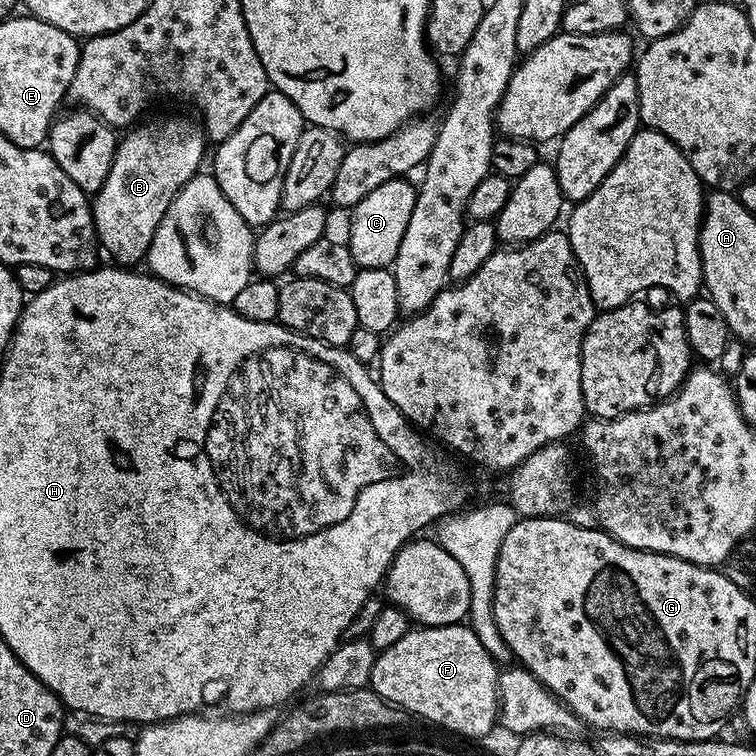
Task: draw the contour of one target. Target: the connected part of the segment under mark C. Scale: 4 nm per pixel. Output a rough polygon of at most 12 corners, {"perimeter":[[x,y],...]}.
{"perimeter":[[405,177],[351,209],[359,269],[388,268],[416,201]]}

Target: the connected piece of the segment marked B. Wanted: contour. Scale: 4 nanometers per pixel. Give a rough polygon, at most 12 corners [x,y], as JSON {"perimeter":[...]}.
{"perimeter":[[164,116],[123,133],[90,200],[117,265],[147,257],[201,171],[206,133]]}

